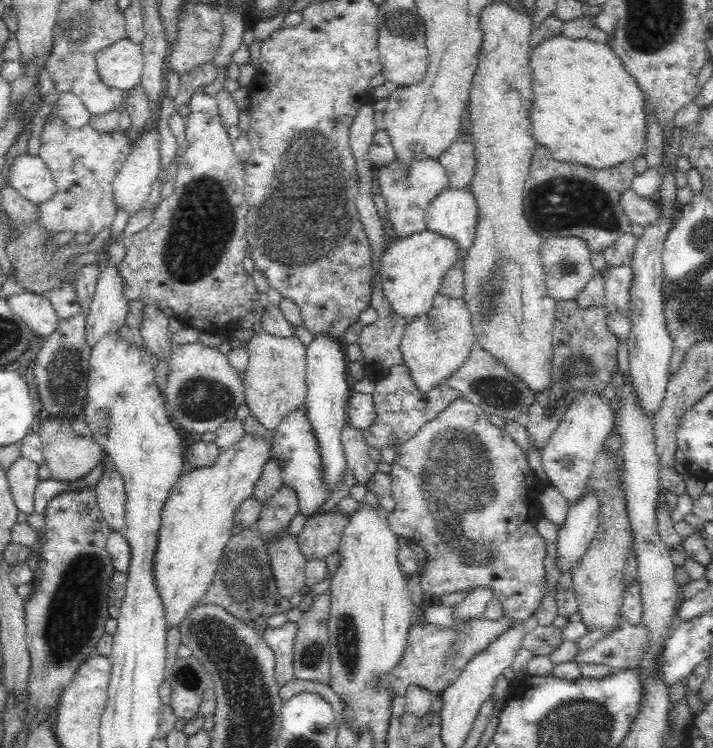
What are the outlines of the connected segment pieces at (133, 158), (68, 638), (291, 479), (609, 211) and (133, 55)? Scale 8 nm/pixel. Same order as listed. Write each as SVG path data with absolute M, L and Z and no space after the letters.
M155 129L134 139L131 152L112 184L112 202L115 209L125 212L129 217L134 216L150 201L151 189L160 171L157 134Z
M96 484L81 486L79 489L65 488L57 491L48 500L45 516L44 544L39 550L38 566L32 578L32 596L24 600L25 639L30 654L30 672L25 681L23 706L19 718L26 722L30 710L35 714L30 718L26 730L34 732L58 704L61 692L74 679L78 668L91 656L95 645L105 633L104 626L111 617L109 613L109 593L111 581L117 572L107 543L113 531L105 522L96 498Z
M298 410L298 412L288 414L288 416L280 422L278 428L273 432L273 442L270 450L271 458L274 459L281 468L283 482L292 485L292 488L296 489L296 493L298 493L300 512L312 515L318 514L313 513L314 508L320 506L330 494L329 490L323 485L323 480L321 480L320 455L318 454L316 445L316 439L314 438L310 423L306 418L305 410Z
M538 143L532 154L523 192L523 211L534 232L543 239L578 236L588 241L590 252L594 254L603 252L624 232L630 232L632 222L620 199L631 190L637 176L634 162L626 161L607 169L558 162L544 145Z
M124 37L100 48L94 58L102 81L124 92L135 88L143 74L143 46Z

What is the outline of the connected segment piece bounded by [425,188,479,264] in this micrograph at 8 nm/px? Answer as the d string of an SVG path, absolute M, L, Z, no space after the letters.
M446 188L428 206L425 216L426 230L435 232L456 243L461 264L474 244L478 207L471 190Z

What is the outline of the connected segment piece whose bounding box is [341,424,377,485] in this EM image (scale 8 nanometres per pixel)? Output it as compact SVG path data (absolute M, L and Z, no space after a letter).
M346 424L341 430L341 439L349 470L355 474L358 483L366 485L377 471L377 464L370 457L370 447L365 441L363 430Z

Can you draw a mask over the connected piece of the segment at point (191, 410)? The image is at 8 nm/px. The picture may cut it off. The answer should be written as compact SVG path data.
M198 341L175 345L168 366L167 411L175 424L188 432L215 432L226 420L236 418L236 410L246 402L243 376L218 347Z

